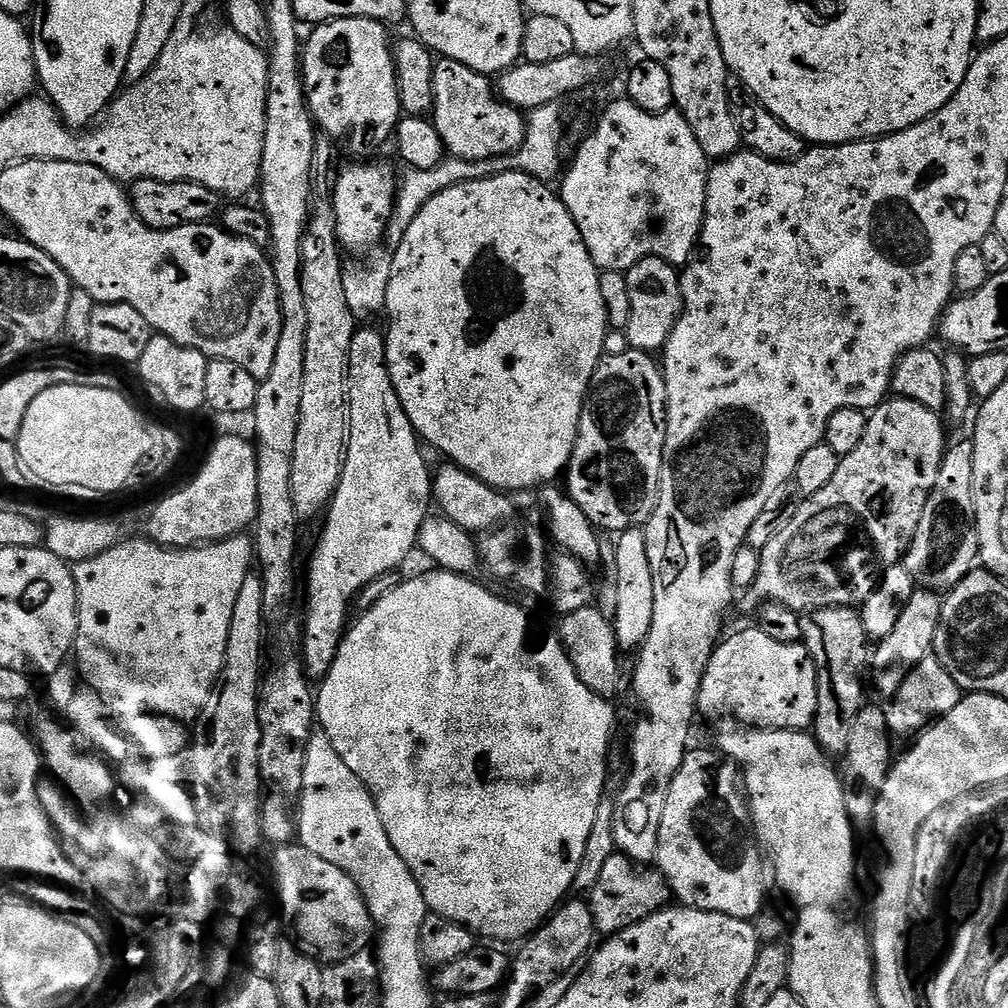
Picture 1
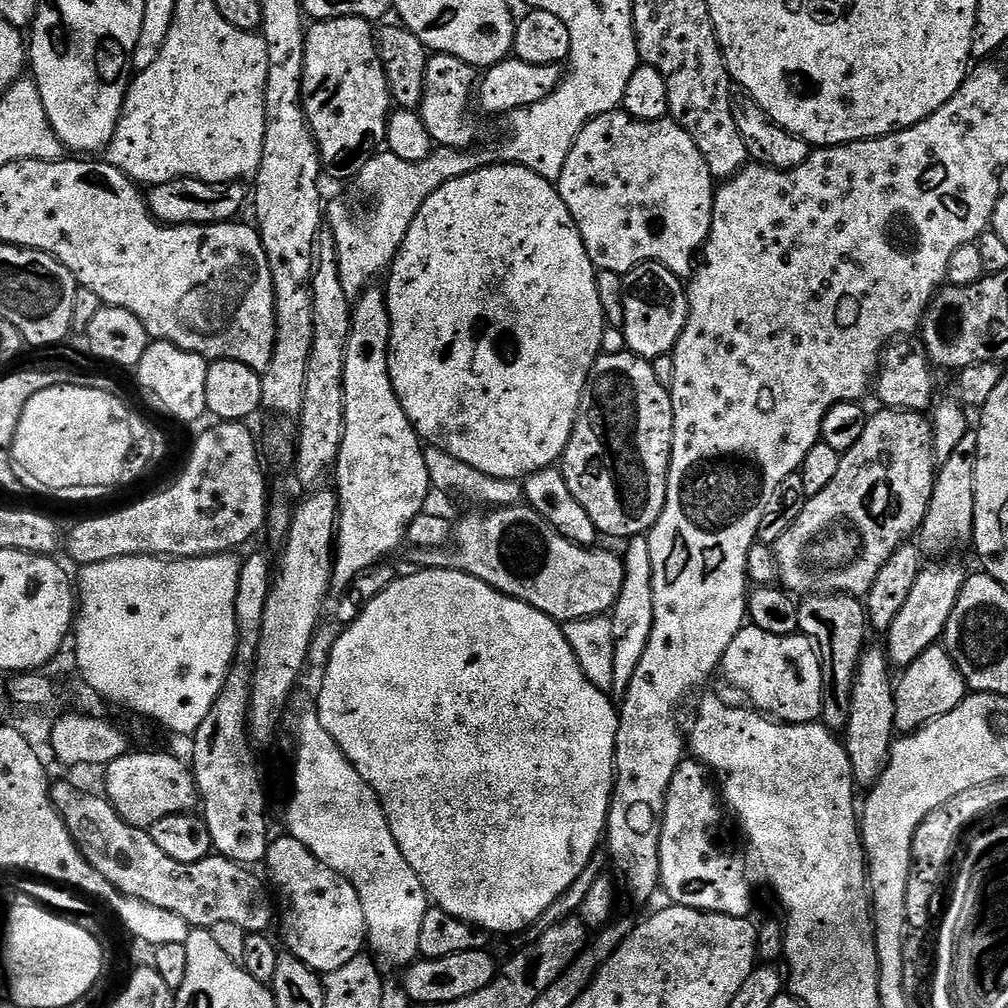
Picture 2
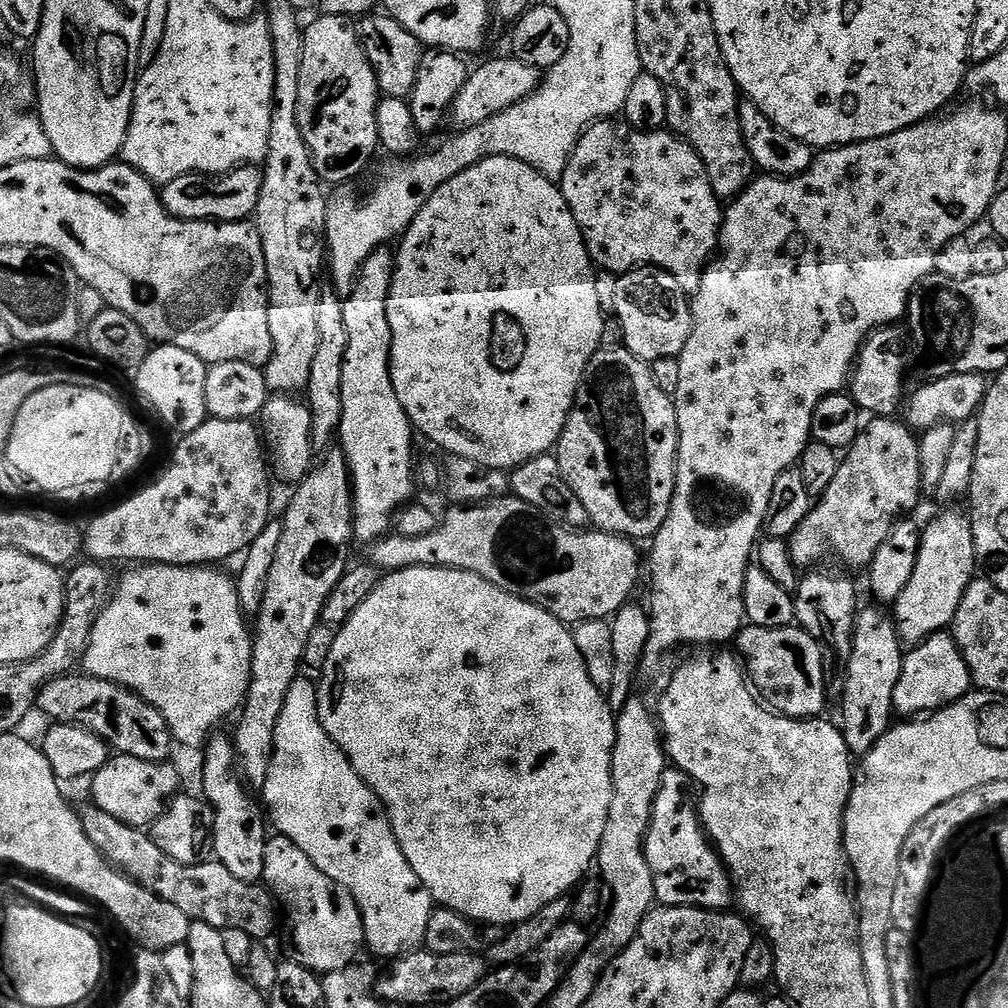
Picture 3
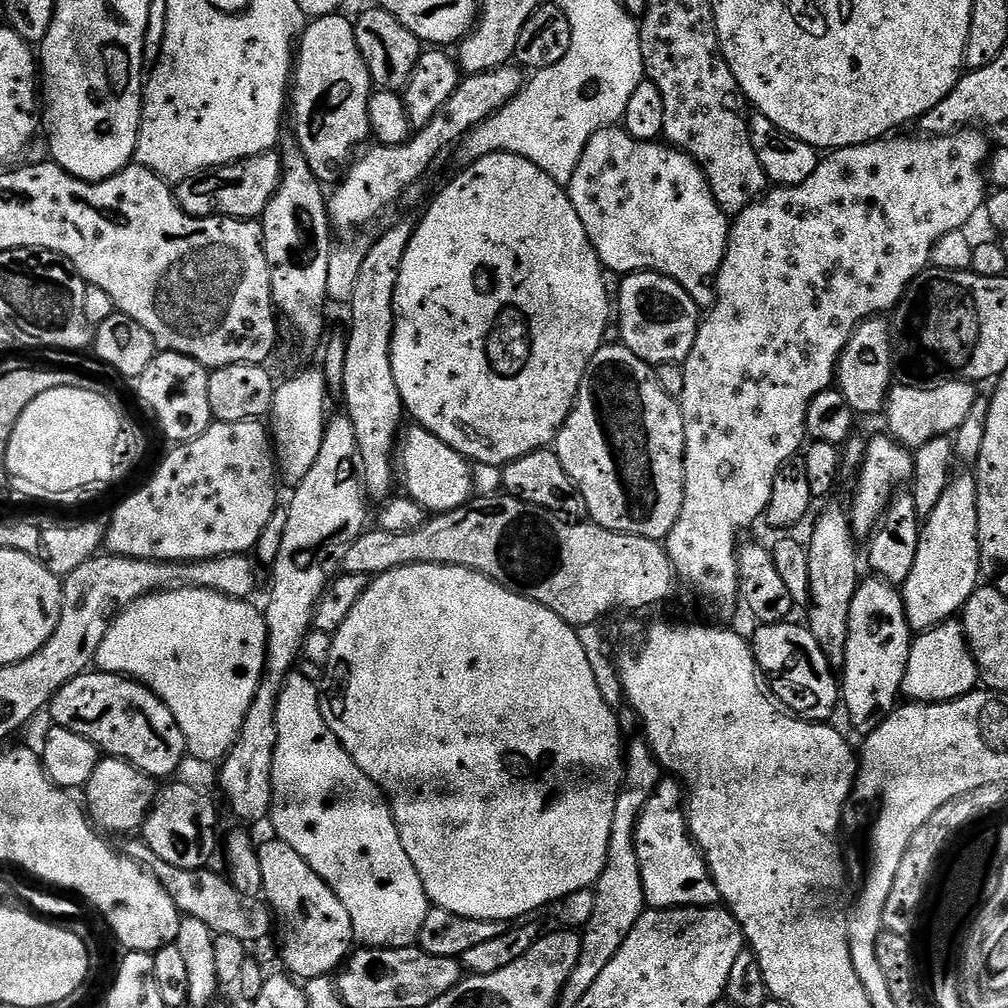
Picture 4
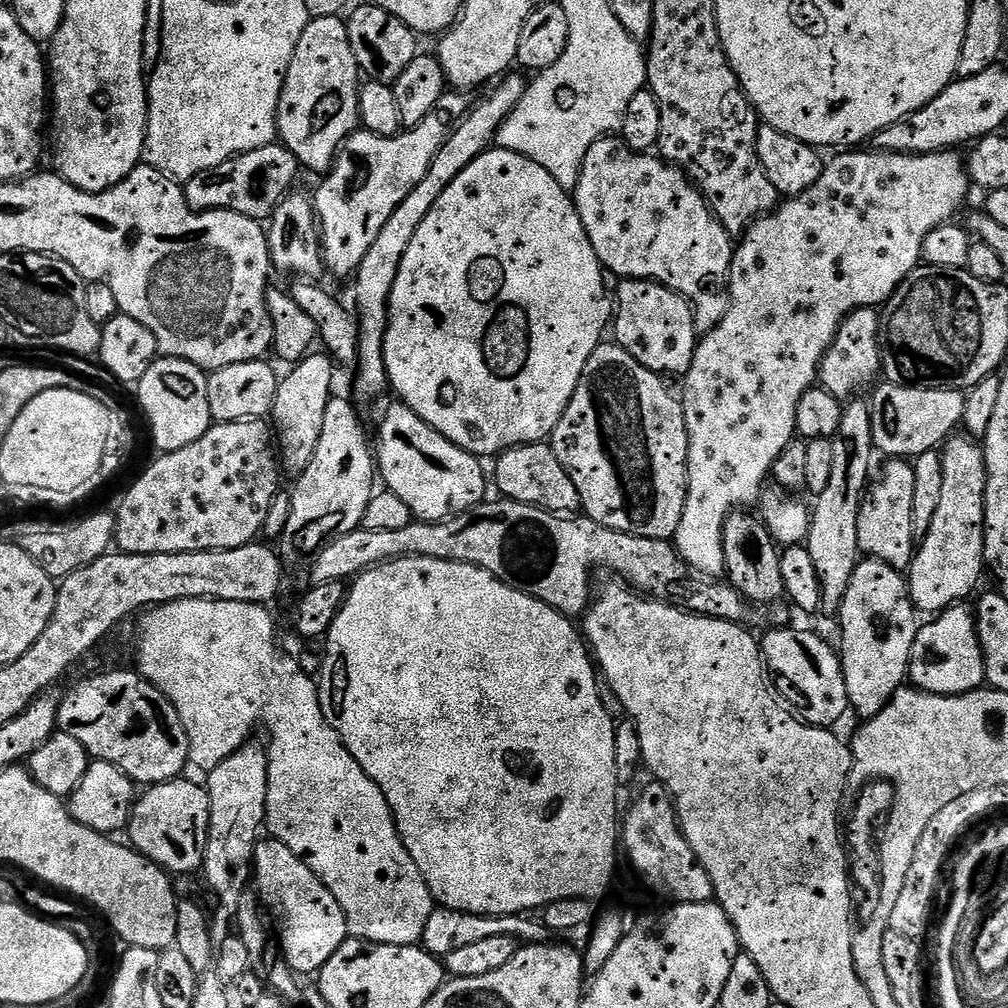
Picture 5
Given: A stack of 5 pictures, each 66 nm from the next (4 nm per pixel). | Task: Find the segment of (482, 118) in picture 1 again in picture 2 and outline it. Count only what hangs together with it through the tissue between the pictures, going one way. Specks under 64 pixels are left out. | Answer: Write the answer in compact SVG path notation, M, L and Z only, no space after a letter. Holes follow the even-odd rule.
M441 52L429 55L426 66L426 82L424 97L419 106L422 122L426 122L426 130L430 130L433 145L441 148L473 147L472 116L468 113L468 103L474 100L474 69L472 65Z

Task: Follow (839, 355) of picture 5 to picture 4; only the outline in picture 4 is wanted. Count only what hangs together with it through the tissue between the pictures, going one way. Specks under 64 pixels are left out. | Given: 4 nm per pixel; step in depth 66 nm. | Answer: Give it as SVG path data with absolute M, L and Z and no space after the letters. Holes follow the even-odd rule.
M887 319L863 320L854 330L850 342L844 347L844 353L840 355L839 364L836 365L834 384L857 414L883 413L884 406L888 403L888 392L894 387L892 329Z

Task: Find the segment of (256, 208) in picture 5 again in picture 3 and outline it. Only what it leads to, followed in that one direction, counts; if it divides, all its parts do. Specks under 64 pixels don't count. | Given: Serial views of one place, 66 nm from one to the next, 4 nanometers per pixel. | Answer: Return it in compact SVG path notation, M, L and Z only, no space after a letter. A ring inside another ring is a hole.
M245 166L221 176L183 176L159 189L165 212L176 220L214 220L222 224L244 222L255 213L262 194L264 173L259 167Z

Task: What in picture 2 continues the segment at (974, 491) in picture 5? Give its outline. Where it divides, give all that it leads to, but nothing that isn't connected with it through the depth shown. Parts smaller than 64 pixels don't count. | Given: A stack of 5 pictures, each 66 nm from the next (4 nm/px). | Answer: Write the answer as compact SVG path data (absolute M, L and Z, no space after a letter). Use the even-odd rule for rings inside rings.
M932 562L918 574L918 582L914 582L914 590L910 590L910 598L902 605L898 618L888 627L886 633L886 651L888 663L893 669L903 670L921 656L928 648L933 647L943 637L946 622L950 622L950 610L954 610L954 602L958 602L958 594L966 579L963 572L952 562Z

